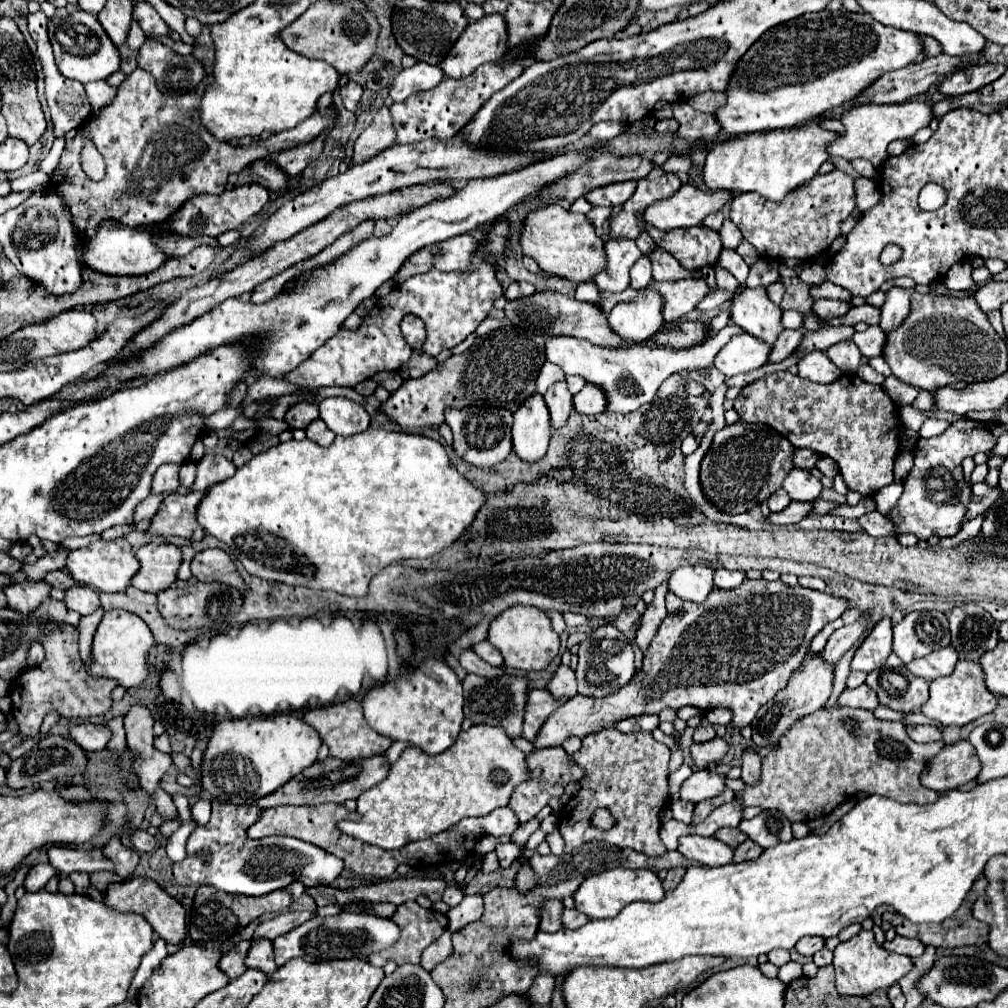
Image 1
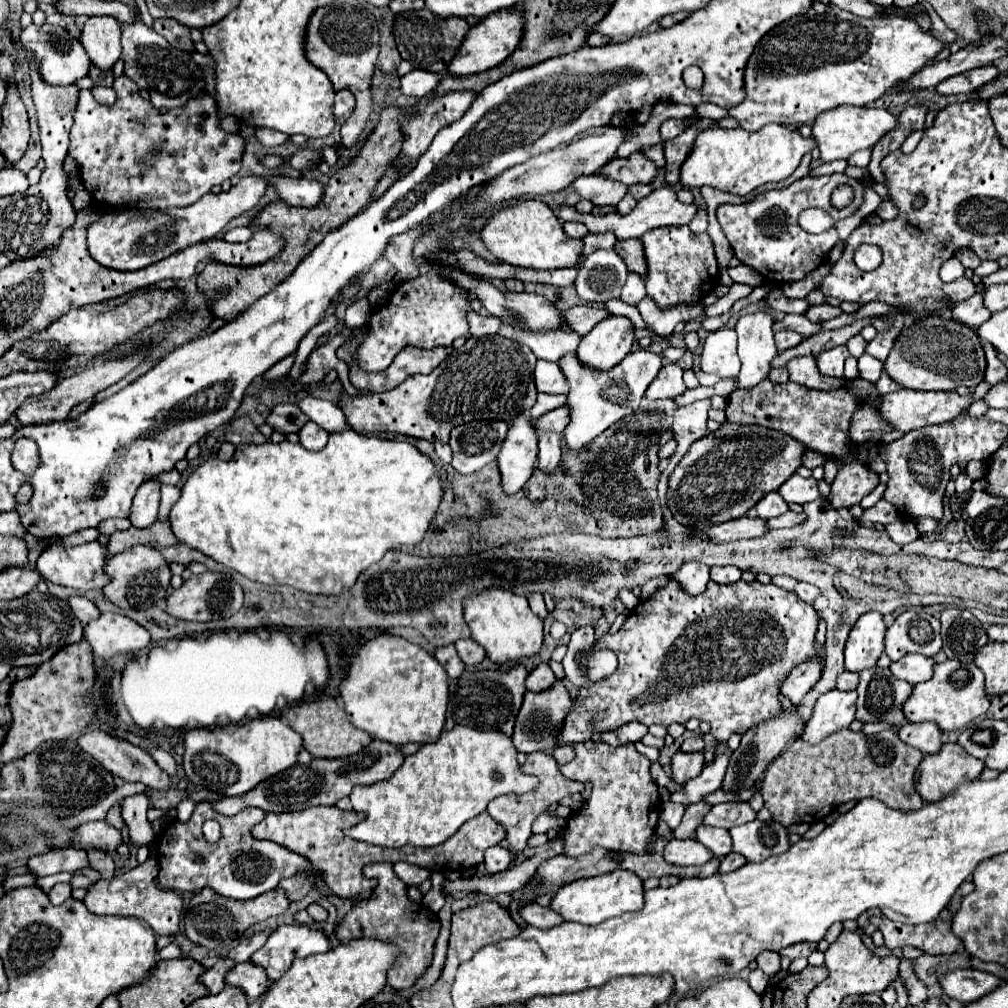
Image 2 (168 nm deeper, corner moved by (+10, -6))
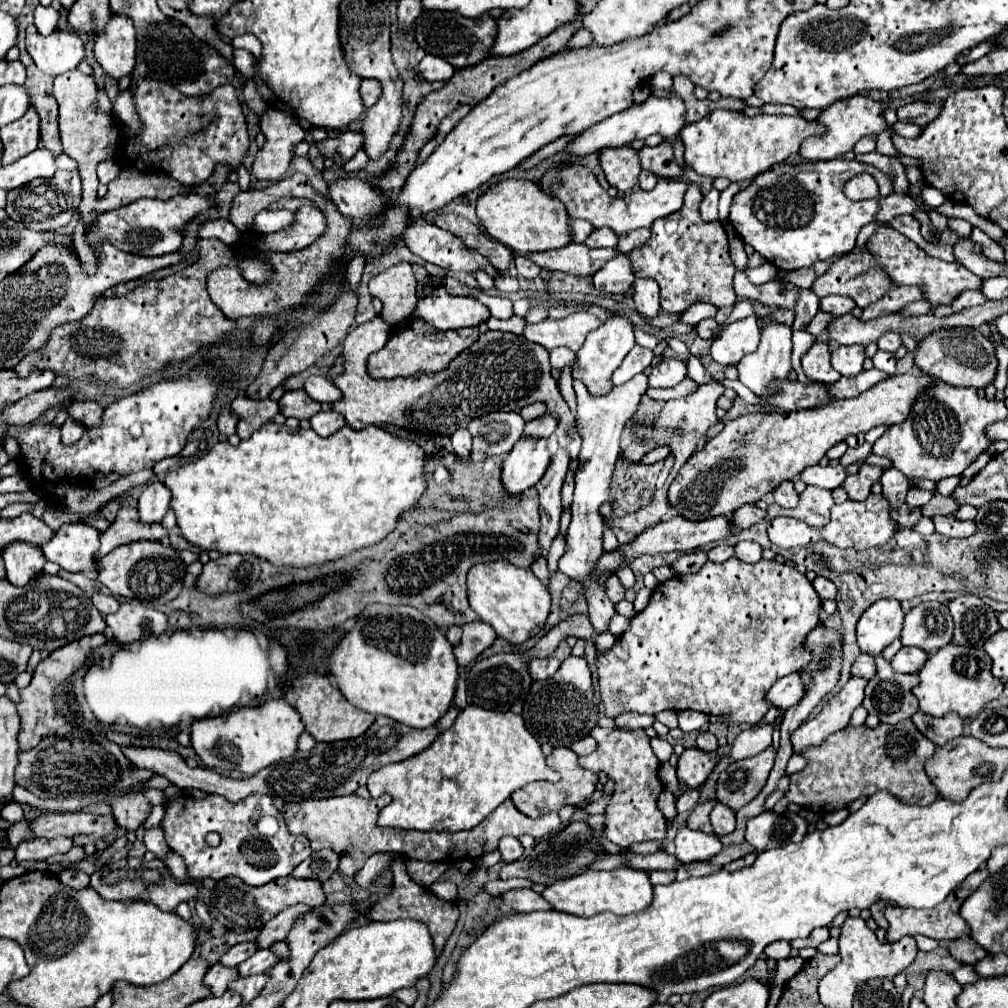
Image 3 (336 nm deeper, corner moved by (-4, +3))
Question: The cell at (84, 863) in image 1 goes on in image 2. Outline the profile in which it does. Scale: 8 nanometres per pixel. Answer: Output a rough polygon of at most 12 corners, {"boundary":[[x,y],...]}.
{"boundary":[[64,847],[28,859],[38,877],[88,867],[84,849]]}

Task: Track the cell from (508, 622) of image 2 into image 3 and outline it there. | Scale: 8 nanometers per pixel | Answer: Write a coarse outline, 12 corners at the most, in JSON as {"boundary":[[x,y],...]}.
{"boundary":[[506,560],[472,566],[470,608],[508,642],[544,626],[550,592]]}

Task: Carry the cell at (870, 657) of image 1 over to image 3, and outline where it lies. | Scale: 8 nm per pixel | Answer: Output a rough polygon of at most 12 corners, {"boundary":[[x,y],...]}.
{"boundary":[[898,600],[874,602],[858,620],[858,646],[878,656],[900,636]]}

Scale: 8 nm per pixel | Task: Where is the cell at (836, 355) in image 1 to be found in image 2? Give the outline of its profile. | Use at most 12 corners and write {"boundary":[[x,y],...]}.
{"boundary":[[834,347],[818,355],[822,375],[842,377],[846,347]]}

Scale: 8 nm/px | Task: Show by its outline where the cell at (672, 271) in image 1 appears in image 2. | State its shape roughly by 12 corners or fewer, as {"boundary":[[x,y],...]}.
{"boundary":[[626,239],[614,245],[628,265],[646,277],[648,263],[640,239]]}

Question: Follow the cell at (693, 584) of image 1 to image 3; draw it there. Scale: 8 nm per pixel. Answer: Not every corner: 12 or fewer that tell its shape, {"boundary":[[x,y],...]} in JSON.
{"boundary":[[718,544],[708,550],[712,562],[722,562],[734,556],[734,546]]}

